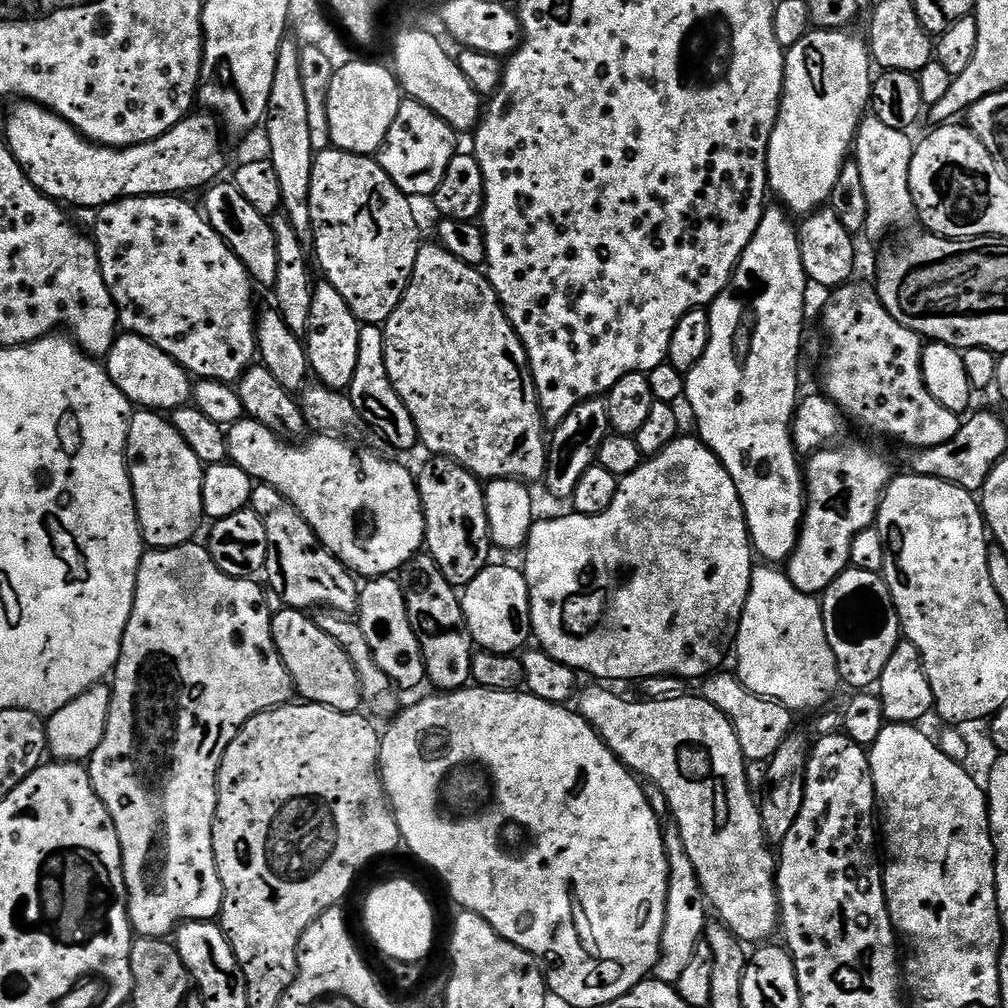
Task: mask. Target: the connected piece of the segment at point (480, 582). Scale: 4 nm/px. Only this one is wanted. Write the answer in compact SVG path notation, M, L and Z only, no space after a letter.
M489 563L470 583L463 585L460 605L477 649L510 656L519 653L528 644L526 642L532 636L530 594L524 573L519 567Z

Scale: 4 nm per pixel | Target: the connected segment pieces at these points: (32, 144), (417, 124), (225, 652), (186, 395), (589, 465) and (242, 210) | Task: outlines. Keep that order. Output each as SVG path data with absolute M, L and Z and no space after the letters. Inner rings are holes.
M20 100L13 104L16 105L9 110L8 117L4 120L3 139L28 181L39 192L64 206L73 204L76 208L99 210L115 200L129 200L135 196L188 194L184 192L192 192L195 188L207 189L222 176L220 174L224 170L224 144L220 141L222 128L211 114L189 114L179 120L169 132L145 144L135 144L129 148L106 148L103 144L85 140L73 124L41 104L34 104L31 100Z
M408 98L401 103L398 118L394 118L394 126L390 126L390 134L386 134L386 142L379 150L378 159L382 170L390 174L394 186L402 190L409 198L416 196L435 197L438 186L442 186L442 178L446 178L446 166L458 154L456 148L458 133L450 127L438 114L434 114L426 106Z
M189 542L177 548L153 548L145 551L140 559L136 593L130 610L130 622L126 622L120 657L116 663L116 670L110 677L112 701L106 722L106 734L102 734L102 742L98 742L98 750L94 750L92 759L86 764L94 790L106 806L118 830L118 842L122 846L124 885L128 891L128 917L132 923L133 933L140 938L145 936L168 938L187 921L215 921L219 917L224 901L224 891L222 878L218 878L218 866L214 858L212 827L218 802L216 775L220 769L220 763L226 754L226 746L234 742L238 730L242 730L242 726L250 722L250 718L271 708L281 708L294 696L292 679L278 654L272 637L273 609L268 609L268 600L264 597L265 589L263 587L260 589L256 583L255 579L239 580L218 570L207 547L200 542Z
M117 335L107 354L106 367L114 386L118 386L118 390L122 390L122 394L126 394L126 398L141 409L171 414L193 399L193 377L178 362L174 362L174 358L141 336Z
M603 399L584 400L578 406L574 406L574 410L570 410L570 414L566 414L566 418L560 424L555 425L553 434L550 436L548 446L548 465L544 471L543 487L548 487L548 492L556 500L571 501L580 483L591 473L594 465L597 463L600 455L600 447L602 442L610 434L610 425L608 422L608 406Z
M223 182L215 183L205 191L206 200L204 204L202 203L205 217L215 232L227 242L235 256L246 266L253 283L268 290L273 289L277 282L278 252L271 221L247 202L235 183Z

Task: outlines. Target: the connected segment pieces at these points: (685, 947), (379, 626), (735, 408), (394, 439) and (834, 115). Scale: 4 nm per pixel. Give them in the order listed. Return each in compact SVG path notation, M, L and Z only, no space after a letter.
M671 814L663 817L662 831L668 859L668 897L666 898L666 918L660 943L660 957L654 969L654 976L657 980L675 986L678 978L682 978L690 958L694 958L694 950L705 935L710 917L708 917L709 909L706 907L704 891L700 888L700 879L694 870L694 862L690 862L690 854L686 854L686 842L682 842L680 827Z
M378 576L369 579L361 587L358 623L362 634L366 634L366 642L370 642L374 662L382 666L382 670L391 678L397 689L416 688L420 683L425 683L424 655L420 649L420 638L410 626L406 598L399 579Z
M765 207L762 214L762 222L758 222L758 230L754 230L754 238L750 238L750 246L742 254L738 266L732 275L732 283L718 294L718 298L712 301L707 309L710 318L710 346L706 346L706 354L696 365L686 373L684 382L684 396L696 415L696 428L698 439L704 443L710 451L719 458L724 469L734 478L734 486L738 486L738 498L744 507L744 517L748 523L748 535L752 537L752 546L757 557L761 561L772 566L780 566L796 548L800 537L800 526L804 523L804 505L806 503L806 489L804 486L804 473L802 460L796 447L792 444L792 417L796 414L796 406L800 392L800 347L804 344L804 303L808 300L808 288L810 281L806 270L802 266L802 250L800 249L800 233L797 225L792 225L793 217L783 207Z
M366 324L361 327L358 338L358 370L354 370L350 395L354 410L362 414L371 428L378 430L391 444L398 446L398 450L410 450L410 446L418 443L414 418L410 418L410 410L406 410L402 398L398 398L390 382L390 374L386 374L384 329L381 325Z
M816 28L787 49L784 96L780 99L780 113L768 147L768 187L789 213L811 214L831 201L834 182L838 182L838 174L853 151L856 127L869 111L873 79L874 61L865 37L855 36L852 30Z

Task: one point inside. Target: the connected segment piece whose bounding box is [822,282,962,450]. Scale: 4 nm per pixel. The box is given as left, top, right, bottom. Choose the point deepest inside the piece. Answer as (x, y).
(873, 372)

